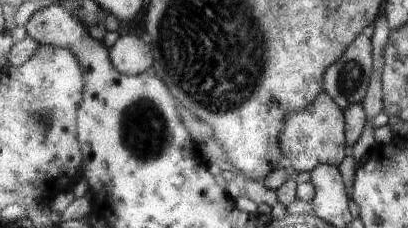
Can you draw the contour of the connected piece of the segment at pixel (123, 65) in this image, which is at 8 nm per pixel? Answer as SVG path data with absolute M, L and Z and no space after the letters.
M133 35L119 36L109 52L114 68L127 76L143 74L153 65L151 51L141 39Z

